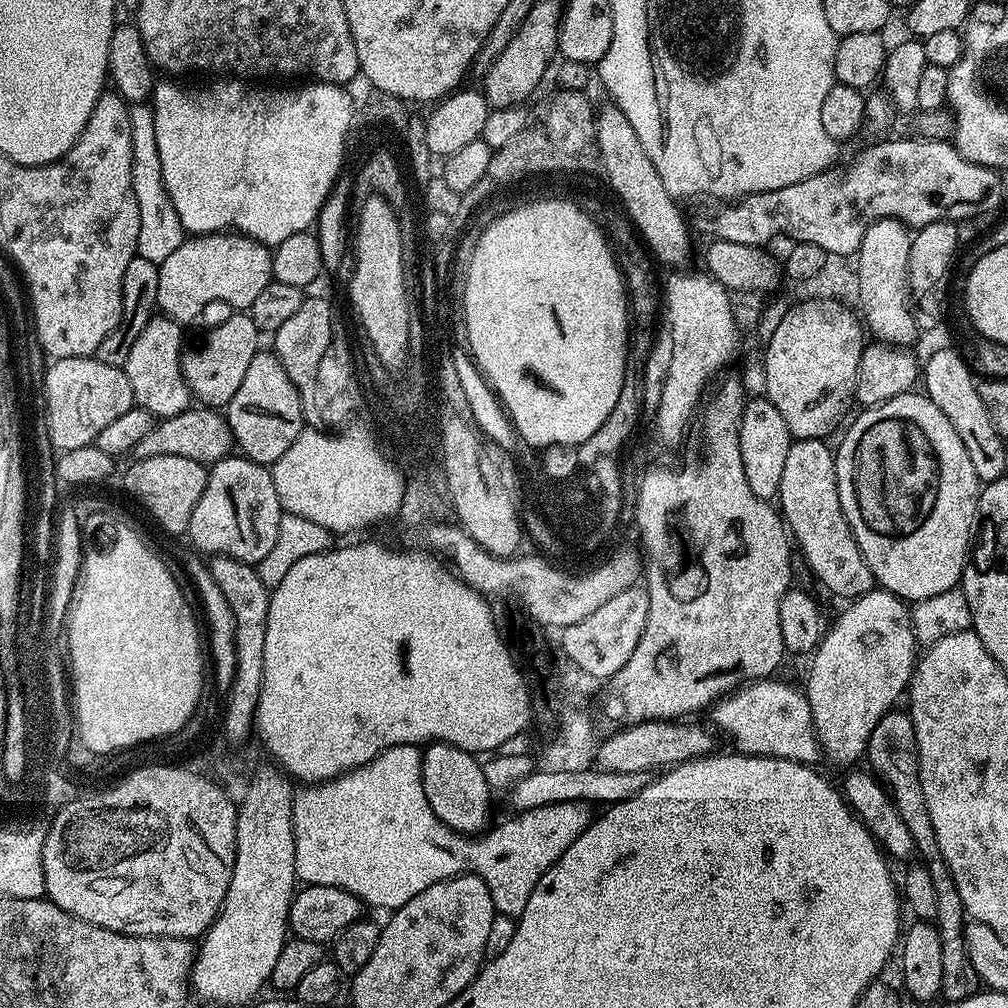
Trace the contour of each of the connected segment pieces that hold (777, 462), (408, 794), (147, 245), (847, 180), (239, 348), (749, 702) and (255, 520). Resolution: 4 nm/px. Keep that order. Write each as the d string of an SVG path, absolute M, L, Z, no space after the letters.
M759 394L745 399L740 429L738 430L738 450L742 450L742 470L746 470L746 486L758 494L758 498L772 502L780 495L782 469L786 467L786 454L794 439L790 426L786 426L778 406L770 402L767 395Z
M397 746L388 748L384 752L379 752L369 764L363 764L357 768L352 768L348 772L343 772L335 780L326 780L319 784L310 784L300 789L292 798L292 825L294 826L294 846L296 847L296 878L297 881L305 885L321 884L322 886L334 886L347 892L352 892L365 905L372 908L388 908L395 910L410 902L422 890L434 886L438 882L448 880L452 876L462 876L471 874L481 876L488 884L488 889L492 895L492 901L497 913L502 916L518 918L522 910L526 910L526 902L530 902L530 894L534 894L532 884L524 884L524 844L520 844L520 819L513 815L504 824L504 833L500 840L480 840L484 838L473 838L463 832L456 832L453 828L448 828L430 810L430 802L426 802L426 790L422 786L422 752L416 746Z
M147 103L133 104L130 108L132 131L132 185L138 202L140 225L136 254L150 258L157 266L166 262L186 238L186 233L162 182L162 158L158 158L158 142L154 138L154 114Z
M911 138L912 140L884 140L881 144L872 144L852 165L849 166L848 172L844 172L840 177L835 176L835 171L829 170L820 172L817 176L807 176L802 182L794 182L790 186L782 186L773 192L755 192L749 196L741 196L735 202L708 202L705 208L700 208L696 212L696 224L694 220L694 228L700 232L705 232L706 237L713 240L725 240L726 242L744 243L751 245L764 246L767 240L772 240L775 236L788 236L796 242L814 242L818 246L822 246L822 250L826 250L830 255L846 255L855 257L860 251L860 243L864 237L864 231L868 225L876 220L901 220L908 225L909 229L915 230L926 226L930 222L942 222L950 220L953 222L961 222L960 220L968 220L971 216L980 216L983 212L992 212L1000 204L1000 195L1002 189L1000 187L1001 173L995 168L987 168L981 164L970 162L966 158L962 158L962 154L956 149L955 143L948 140L921 140L919 138Z
M228 314L217 328L212 328L196 345L185 347L180 365L184 371L184 380L188 384L188 391L196 396L201 405L211 409L223 409L238 394L238 386L242 386L242 378L250 362L256 356L258 333L251 315Z
M765 678L762 680L749 681L748 683L741 685L733 693L729 693L726 696L721 697L715 704L711 705L709 714L711 713L710 716L715 726L720 728L724 733L728 734L732 738L736 746L735 751L741 755L774 756L781 760L798 761L801 764L809 766L813 765L814 763L817 763L816 760L818 758L821 759L822 749L816 736L816 728L813 726L813 712L812 707L808 702L807 695L801 689L798 691L794 687L776 679L777 678Z
M229 454L208 468L206 488L202 490L198 504L194 506L194 514L190 514L190 526L186 536L187 539L192 539L197 553L229 556L243 564L257 566L262 562L262 558L269 554L274 547L274 542L277 541L281 513L278 490L274 490L274 478L271 471L265 465L246 459L243 454Z

